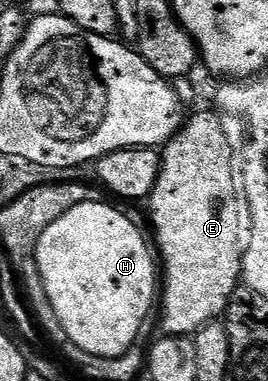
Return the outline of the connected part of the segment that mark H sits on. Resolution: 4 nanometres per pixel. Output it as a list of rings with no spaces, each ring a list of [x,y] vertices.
[[[107,201],[83,203],[58,217],[38,241],[36,250],[38,269],[42,273],[42,285],[54,313],[70,341],[94,357],[121,359],[141,338],[140,330],[152,311],[152,302],[158,299],[158,263],[148,252],[144,235]]]

